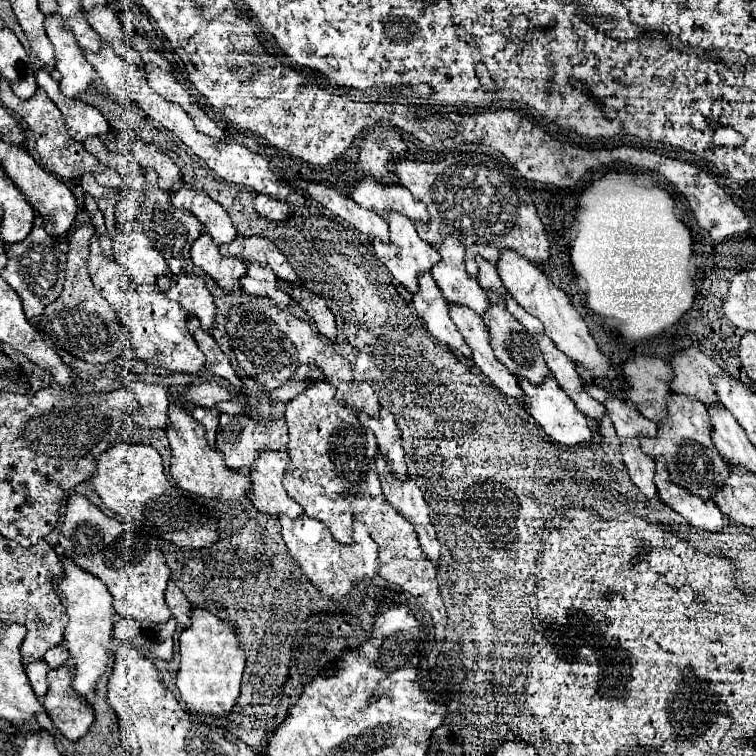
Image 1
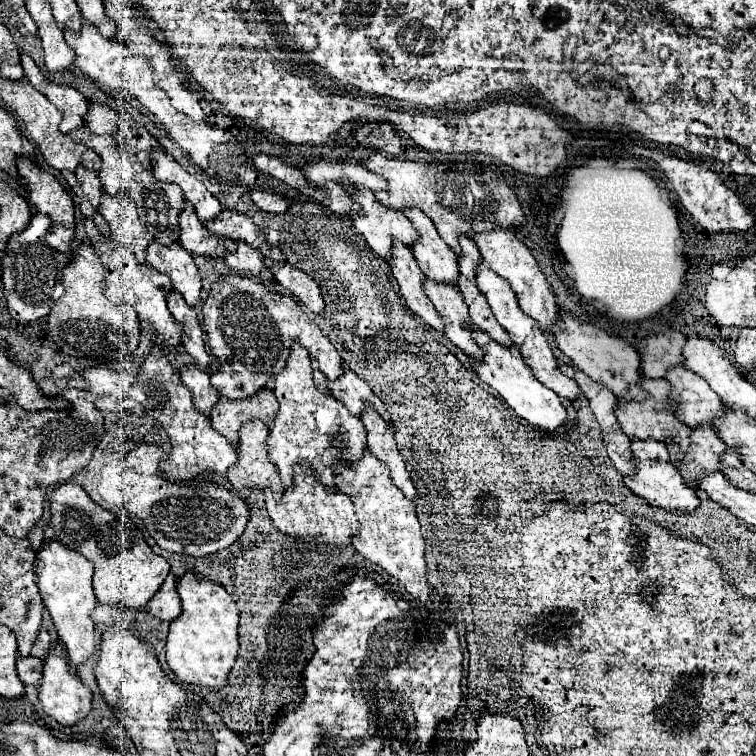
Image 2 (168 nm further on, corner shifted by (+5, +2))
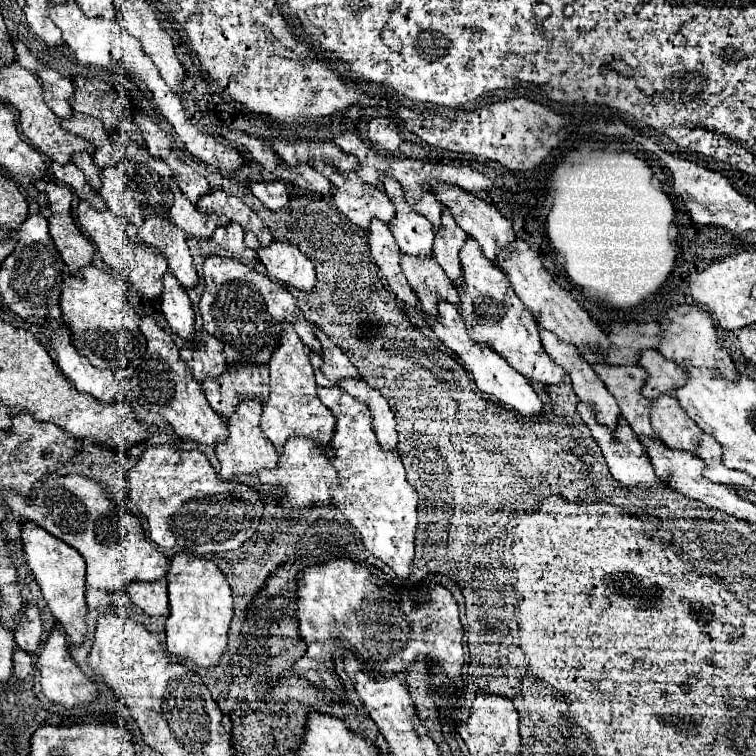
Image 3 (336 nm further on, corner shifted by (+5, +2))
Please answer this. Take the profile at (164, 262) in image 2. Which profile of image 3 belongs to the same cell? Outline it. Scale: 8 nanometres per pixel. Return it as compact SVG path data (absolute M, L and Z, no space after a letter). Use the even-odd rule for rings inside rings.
M150 216L138 230L142 244L150 250L164 254L170 272L178 278L180 286L186 290L196 288L198 274L186 244L186 234L172 224L172 220L160 220L160 216Z

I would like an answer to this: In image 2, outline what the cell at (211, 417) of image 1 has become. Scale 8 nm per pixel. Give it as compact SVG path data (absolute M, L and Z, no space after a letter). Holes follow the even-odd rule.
M182 366L180 376L184 386L190 388L194 396L194 406L200 412L210 414L210 408L218 402L218 392L210 384L210 370L202 370L198 366Z

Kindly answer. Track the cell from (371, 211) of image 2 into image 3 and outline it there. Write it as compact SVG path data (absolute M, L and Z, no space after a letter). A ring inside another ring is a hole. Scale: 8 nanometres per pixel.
M328 174L328 180L336 186L334 202L342 214L362 230L370 232L370 222L382 220L390 224L396 218L394 204L380 188L370 188L356 174Z

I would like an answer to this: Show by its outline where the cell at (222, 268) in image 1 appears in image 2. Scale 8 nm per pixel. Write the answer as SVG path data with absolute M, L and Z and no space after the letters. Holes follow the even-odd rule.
M186 202L180 216L178 216L178 226L180 226L180 244L190 252L190 254L208 254L214 258L224 258L226 252L234 252L236 242L226 236L214 236L210 234L204 224L194 216L194 208Z

